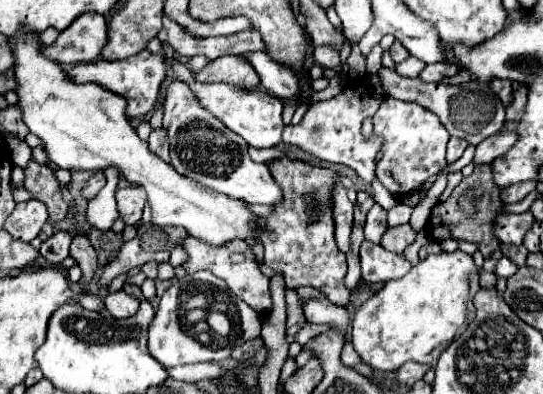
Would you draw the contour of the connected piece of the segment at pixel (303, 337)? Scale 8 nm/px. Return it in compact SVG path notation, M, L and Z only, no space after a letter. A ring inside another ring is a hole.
M306 323L296 335L286 335L286 339L288 339L288 343L296 341L300 345L306 345L310 339L314 339L316 335L320 335L320 333L328 331L328 329L334 329L334 325L314 325L314 323Z

